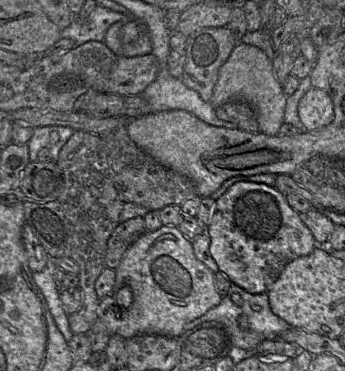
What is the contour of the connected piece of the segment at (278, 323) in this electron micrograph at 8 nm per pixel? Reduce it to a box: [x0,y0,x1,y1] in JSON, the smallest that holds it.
[215,283,291,339]

